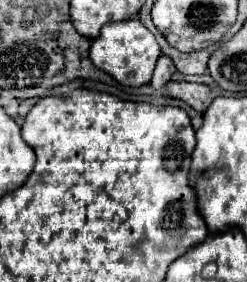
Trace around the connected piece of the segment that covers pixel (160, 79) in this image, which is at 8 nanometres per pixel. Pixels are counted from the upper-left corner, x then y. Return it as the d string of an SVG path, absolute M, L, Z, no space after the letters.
M160 55L158 63L156 63L156 69L154 69L154 75L152 75L150 85L152 85L154 89L160 89L162 85L166 85L166 83L170 81L170 77L172 77L172 73L174 73L174 71L176 71L176 67L174 67L172 59L170 59L170 57L166 57L166 55Z

